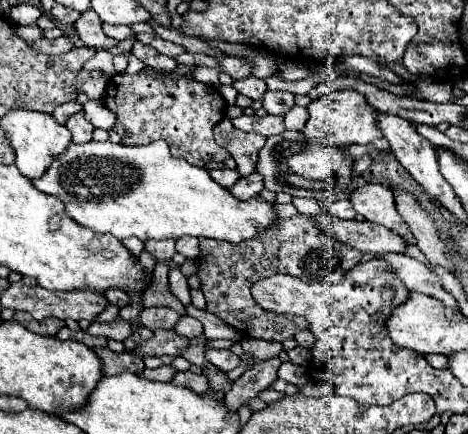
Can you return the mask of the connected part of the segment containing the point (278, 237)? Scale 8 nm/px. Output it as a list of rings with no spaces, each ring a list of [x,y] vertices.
[[[295,215],[291,219],[277,221],[269,229],[257,233],[257,237],[241,241],[241,245],[205,237],[201,237],[199,241],[201,241],[201,255],[197,259],[199,261],[197,275],[201,279],[203,295],[207,299],[207,311],[217,315],[231,327],[239,329],[243,335],[267,341],[291,339],[297,331],[307,329],[307,319],[297,315],[265,313],[265,309],[261,309],[251,297],[253,283],[275,273],[287,273],[303,279],[305,283],[315,283],[315,281],[337,283],[363,257],[359,249],[353,249],[343,243],[343,265],[341,265],[341,243],[333,235],[315,227],[311,219],[305,215]]]

